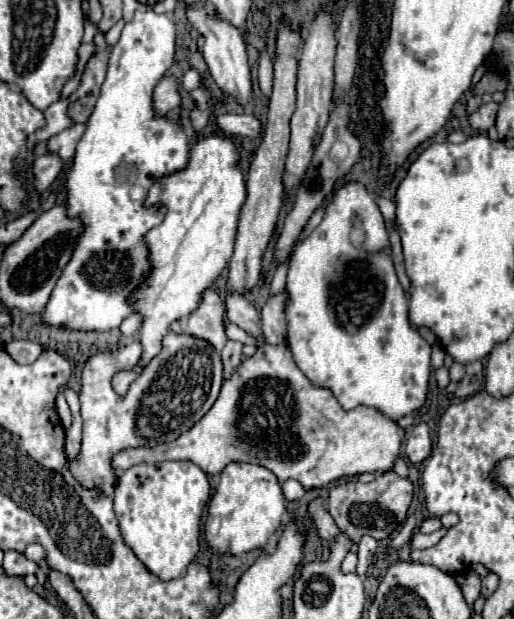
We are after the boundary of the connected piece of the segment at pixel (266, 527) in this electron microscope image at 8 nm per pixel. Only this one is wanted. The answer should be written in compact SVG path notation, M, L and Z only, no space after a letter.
M230 463L210 499L208 515L204 521L204 537L210 551L218 555L242 555L260 549L268 543L270 535L282 525L286 513L286 499L280 483L272 471L248 463Z

